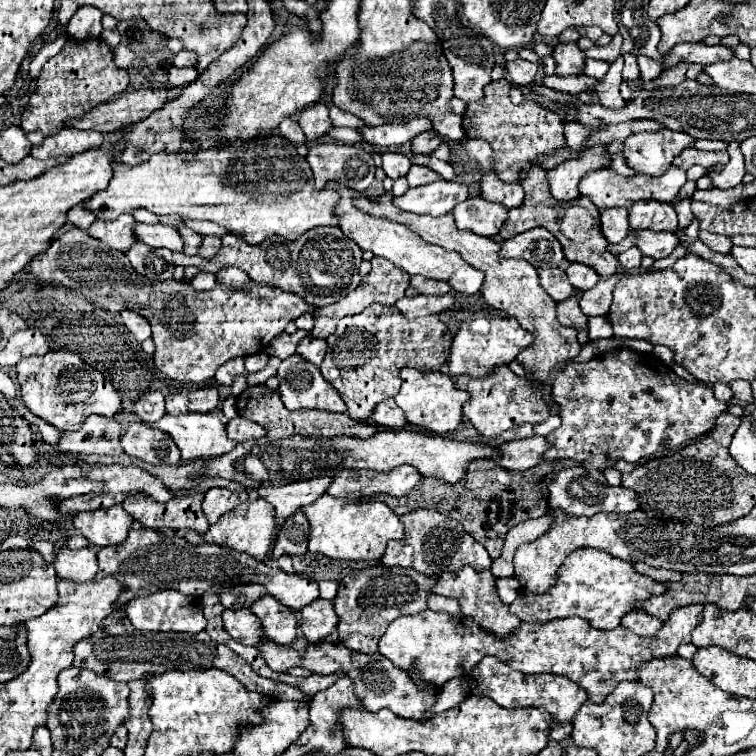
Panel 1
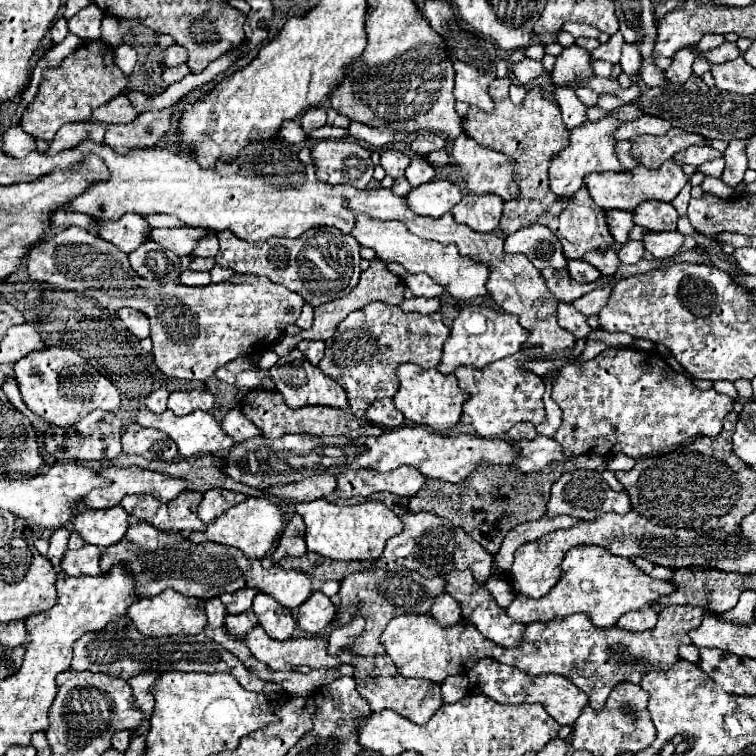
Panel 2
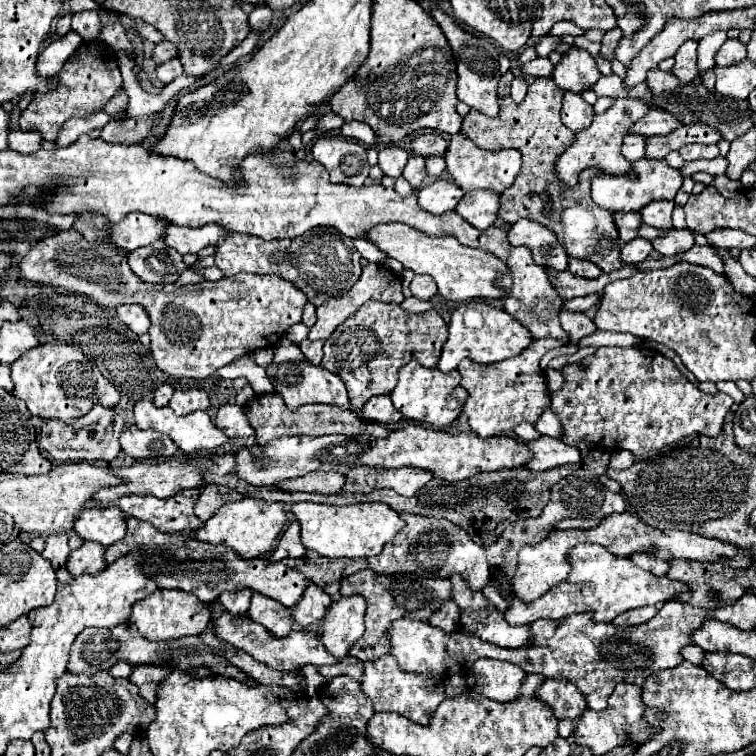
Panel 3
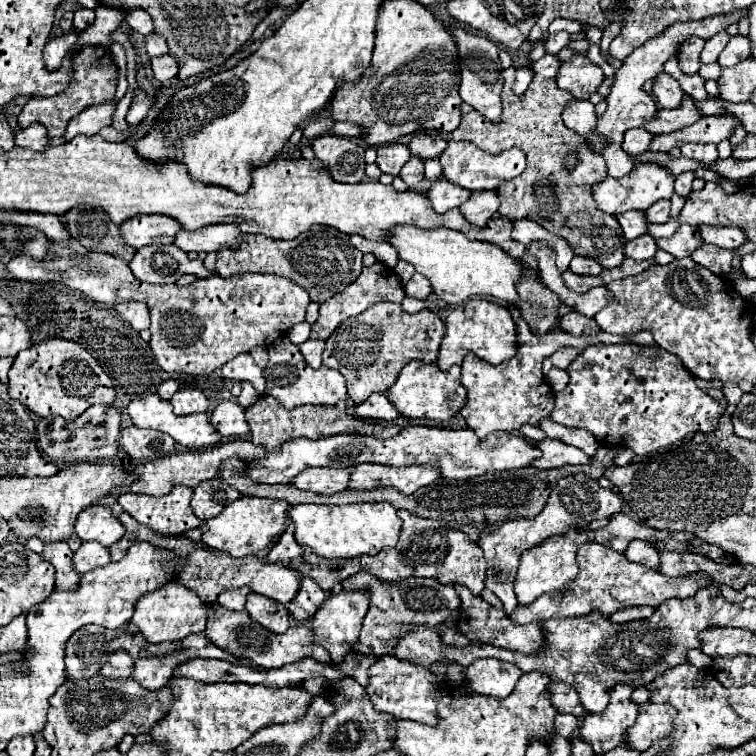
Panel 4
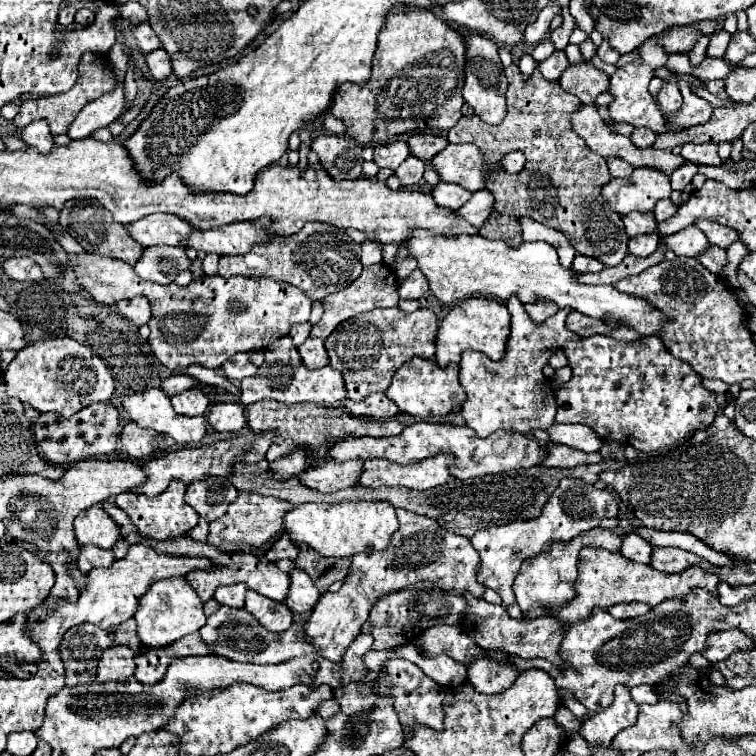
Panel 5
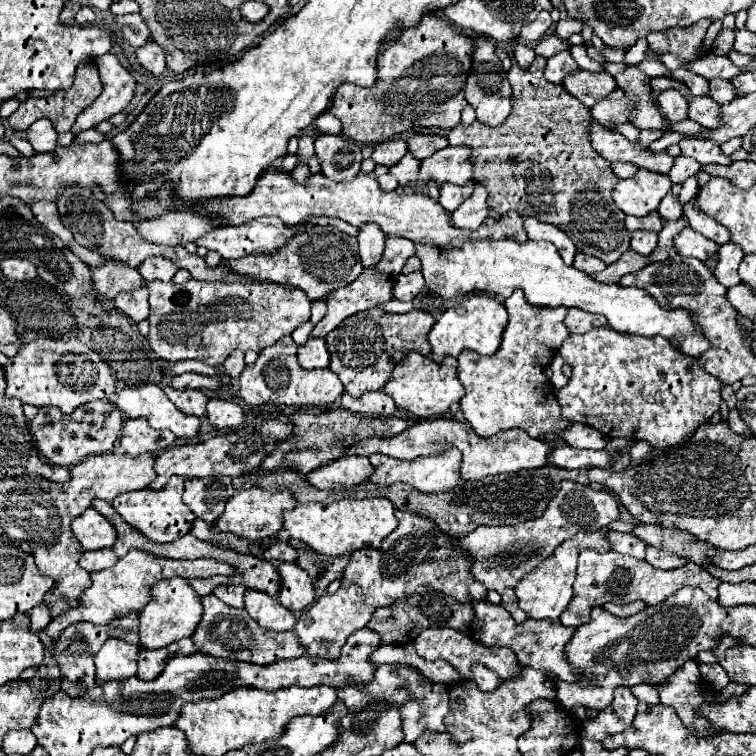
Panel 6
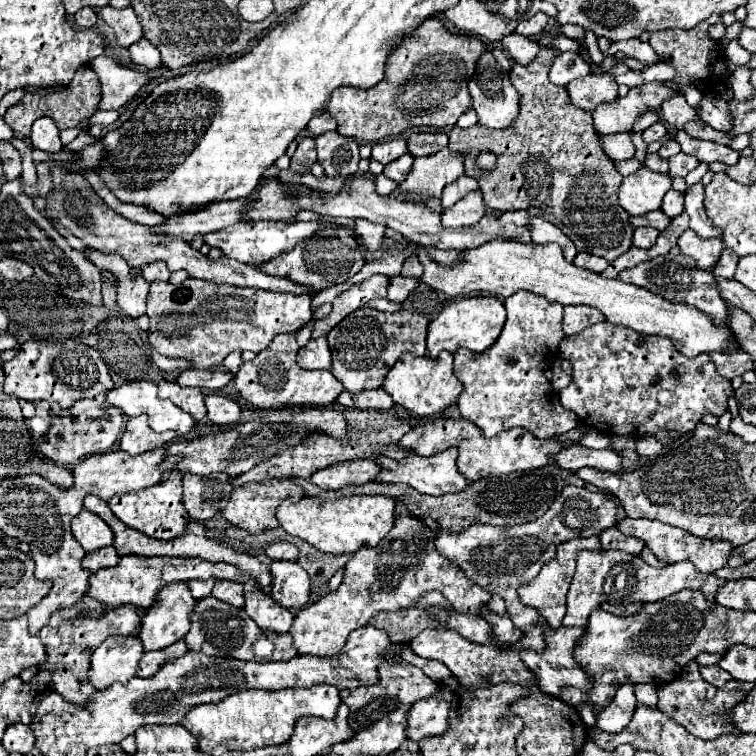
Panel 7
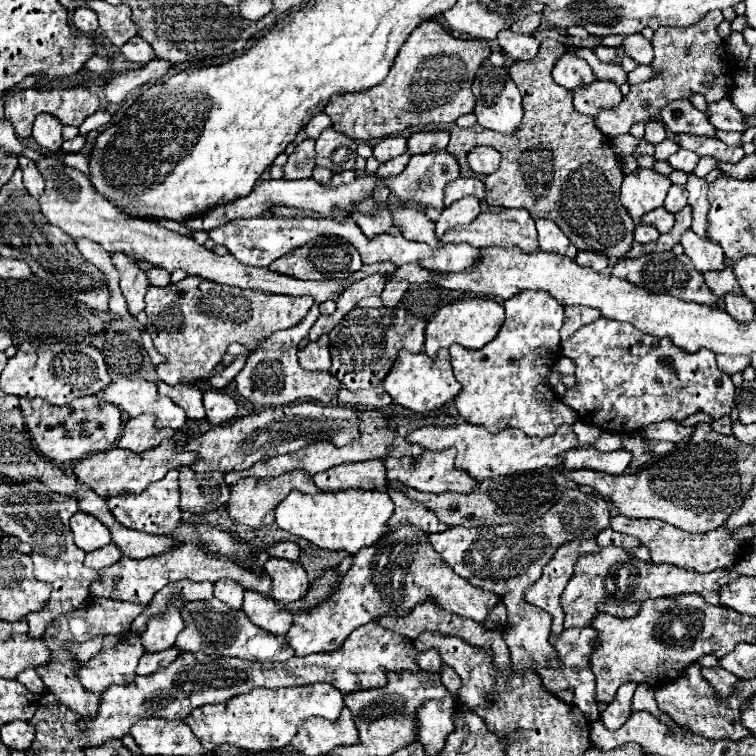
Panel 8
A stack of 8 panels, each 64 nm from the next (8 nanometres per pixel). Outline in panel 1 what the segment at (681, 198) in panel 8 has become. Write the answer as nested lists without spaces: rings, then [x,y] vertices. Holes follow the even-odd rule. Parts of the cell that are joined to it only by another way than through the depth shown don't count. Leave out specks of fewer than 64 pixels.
[[[656,200],[634,202],[628,212],[630,212],[628,222],[630,222],[632,230],[648,228],[648,230],[674,232],[678,228],[676,210],[664,202],[656,202]]]

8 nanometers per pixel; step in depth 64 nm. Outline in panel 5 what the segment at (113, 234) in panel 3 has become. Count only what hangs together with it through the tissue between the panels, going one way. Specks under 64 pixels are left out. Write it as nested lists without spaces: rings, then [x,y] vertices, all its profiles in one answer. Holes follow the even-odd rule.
[[[150,214],[142,220],[136,220],[134,224],[126,224],[126,230],[130,236],[142,244],[142,246],[156,246],[156,244],[168,244],[168,246],[182,246],[182,240],[194,232],[190,224],[180,220],[174,214]]]

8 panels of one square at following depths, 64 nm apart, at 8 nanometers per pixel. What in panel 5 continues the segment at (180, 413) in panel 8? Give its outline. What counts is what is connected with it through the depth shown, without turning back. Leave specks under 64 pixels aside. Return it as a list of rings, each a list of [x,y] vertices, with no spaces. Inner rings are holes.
[[[160,388],[124,396],[122,404],[130,420],[136,422],[140,428],[152,428],[156,432],[170,434],[182,446],[194,446],[206,436],[208,430],[206,418],[204,416],[188,418],[176,414],[170,404],[170,398]]]

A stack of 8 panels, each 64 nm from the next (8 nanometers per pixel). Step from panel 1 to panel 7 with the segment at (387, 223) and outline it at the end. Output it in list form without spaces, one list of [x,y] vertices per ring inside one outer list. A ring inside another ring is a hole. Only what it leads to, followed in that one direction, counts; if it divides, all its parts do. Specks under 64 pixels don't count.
[[[494,240],[486,242],[478,248],[464,250],[460,266],[442,266],[430,260],[424,248],[418,250],[420,262],[424,264],[422,282],[434,290],[444,292],[448,298],[470,294],[470,292],[488,292],[492,296],[508,298],[518,290],[534,292],[536,296],[544,296],[548,302],[582,304],[600,310],[608,322],[614,326],[626,326],[644,336],[664,336],[670,338],[672,344],[688,358],[698,356],[700,352],[728,352],[740,348],[736,338],[730,338],[730,330],[722,326],[714,326],[712,320],[698,312],[694,306],[672,304],[664,298],[648,292],[646,288],[638,288],[634,284],[626,284],[618,278],[606,280],[600,274],[594,274],[584,268],[576,268],[566,262],[558,244],[520,244],[514,240]]]

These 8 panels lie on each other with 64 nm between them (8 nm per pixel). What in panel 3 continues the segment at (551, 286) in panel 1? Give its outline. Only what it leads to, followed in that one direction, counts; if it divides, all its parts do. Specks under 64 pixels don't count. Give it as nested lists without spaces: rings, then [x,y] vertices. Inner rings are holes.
[[[624,264],[618,272],[610,272],[610,274],[602,274],[600,278],[586,280],[586,278],[576,278],[570,270],[562,270],[562,272],[550,270],[548,280],[554,286],[554,290],[558,292],[558,296],[566,302],[566,300],[572,300],[578,296],[588,296],[592,292],[602,292],[602,288],[606,288],[606,284],[620,280],[620,278],[628,278],[634,272],[636,272],[634,264]]]

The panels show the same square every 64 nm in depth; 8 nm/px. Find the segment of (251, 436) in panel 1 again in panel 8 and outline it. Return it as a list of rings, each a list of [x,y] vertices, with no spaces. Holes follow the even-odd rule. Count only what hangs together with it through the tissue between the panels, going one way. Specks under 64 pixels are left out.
[[[220,390],[204,392],[204,408],[206,408],[206,418],[212,424],[228,422],[228,420],[236,418],[236,412],[238,412],[238,404]]]

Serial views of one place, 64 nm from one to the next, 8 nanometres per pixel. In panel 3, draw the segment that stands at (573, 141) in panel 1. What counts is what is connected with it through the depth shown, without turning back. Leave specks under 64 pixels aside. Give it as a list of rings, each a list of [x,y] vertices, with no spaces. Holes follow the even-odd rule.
[[[616,98],[612,108],[608,108],[604,114],[594,116],[592,124],[588,128],[584,128],[582,132],[574,134],[574,144],[558,156],[554,170],[558,176],[560,184],[566,184],[568,188],[572,188],[574,184],[578,184],[578,176],[582,170],[586,168],[598,168],[602,172],[610,172],[610,174],[624,174],[630,172],[630,162],[624,160],[624,156],[620,154],[620,144],[622,138],[626,134],[626,130],[638,122],[646,112],[650,110],[650,104],[642,102],[642,100],[632,100],[632,98]]]

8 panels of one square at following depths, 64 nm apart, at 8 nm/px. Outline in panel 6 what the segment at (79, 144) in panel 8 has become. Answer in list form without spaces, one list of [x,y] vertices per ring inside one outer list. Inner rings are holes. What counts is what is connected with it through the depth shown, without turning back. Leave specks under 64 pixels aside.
[[[86,130],[86,132],[82,132],[80,136],[76,136],[76,140],[74,142],[78,142],[78,144],[84,144],[84,142],[102,142],[106,138],[106,134],[102,134],[102,132],[98,132],[98,130]]]

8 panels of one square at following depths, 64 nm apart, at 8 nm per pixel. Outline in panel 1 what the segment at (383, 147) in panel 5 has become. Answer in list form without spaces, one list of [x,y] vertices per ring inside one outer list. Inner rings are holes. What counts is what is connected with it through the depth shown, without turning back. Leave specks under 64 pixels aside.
[[[392,152],[382,154],[382,170],[392,180],[398,180],[398,178],[406,176],[410,166],[412,166],[412,162],[404,154],[392,154]]]

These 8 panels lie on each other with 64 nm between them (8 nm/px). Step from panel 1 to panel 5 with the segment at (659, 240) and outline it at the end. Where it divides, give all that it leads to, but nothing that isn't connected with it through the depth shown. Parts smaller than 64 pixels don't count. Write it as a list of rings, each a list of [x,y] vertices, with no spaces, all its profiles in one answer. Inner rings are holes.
[[[688,226],[674,236],[668,236],[664,244],[676,256],[700,256],[708,248],[706,236],[696,226]]]

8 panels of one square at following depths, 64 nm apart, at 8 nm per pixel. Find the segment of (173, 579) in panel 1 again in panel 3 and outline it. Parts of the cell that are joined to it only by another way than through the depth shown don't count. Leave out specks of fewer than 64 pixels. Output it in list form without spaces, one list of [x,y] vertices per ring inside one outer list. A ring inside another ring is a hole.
[[[128,518],[126,536],[118,544],[112,544],[106,548],[106,564],[112,564],[120,556],[126,556],[128,552],[134,552],[134,550],[142,552],[140,564],[148,576],[154,576],[158,588],[178,588],[178,590],[198,596],[206,604],[218,600],[218,596],[226,590],[234,592],[240,588],[250,588],[254,592],[260,592],[268,598],[278,600],[286,608],[294,608],[294,604],[298,604],[298,600],[302,598],[302,592],[308,586],[308,580],[302,572],[280,562],[284,558],[302,558],[306,554],[306,548],[300,542],[298,520],[294,520],[282,534],[276,550],[270,556],[272,564],[268,564],[268,566],[264,564],[262,558],[242,560],[230,548],[206,544],[206,542],[200,542],[200,540],[196,540],[192,536],[184,536],[184,534],[166,534],[166,532],[156,530],[150,522]]]

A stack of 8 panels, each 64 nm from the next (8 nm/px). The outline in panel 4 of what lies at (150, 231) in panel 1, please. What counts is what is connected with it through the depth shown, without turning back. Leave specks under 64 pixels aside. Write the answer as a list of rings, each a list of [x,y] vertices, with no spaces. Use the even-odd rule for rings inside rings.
[[[212,224],[200,230],[182,230],[174,238],[174,244],[182,252],[218,252],[222,246],[236,248],[242,240],[242,232],[234,224]]]

